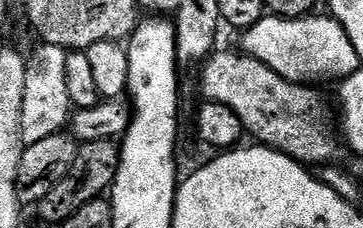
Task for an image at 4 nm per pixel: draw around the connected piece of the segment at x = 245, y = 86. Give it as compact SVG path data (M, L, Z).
M239 50L236 52L216 51L207 57L201 71L203 73L199 76L199 88L203 91L202 99L229 106L229 110L233 110L233 114L237 114L237 118L241 118L244 133L248 137L256 136L259 139L256 141L260 145L273 148L276 152L283 152L291 160L297 160L304 166L312 166L311 164L327 166L338 158L341 140L337 135L336 125L335 128L331 125L333 108L332 105L331 108L327 105L327 100L318 92L320 90L318 87L294 84L291 80L281 78L281 74L269 70L269 66L265 66L265 62Z

